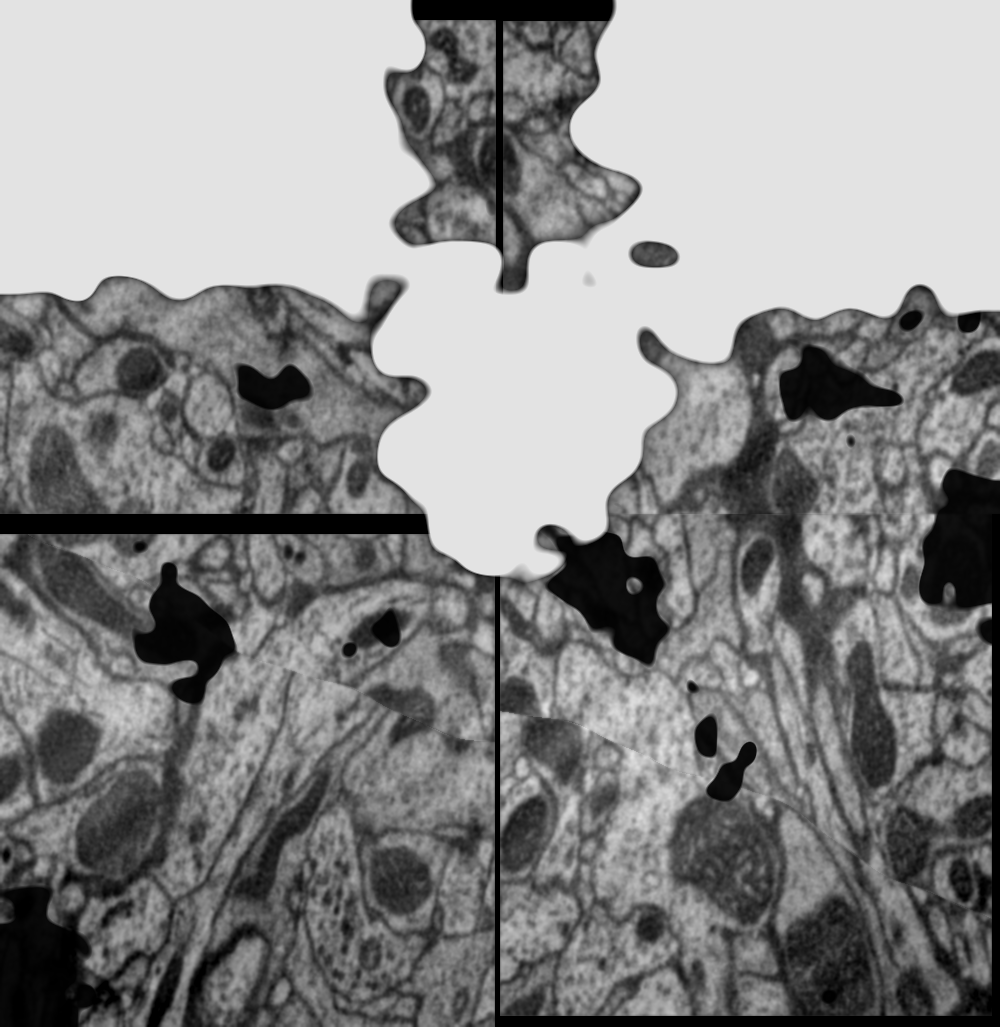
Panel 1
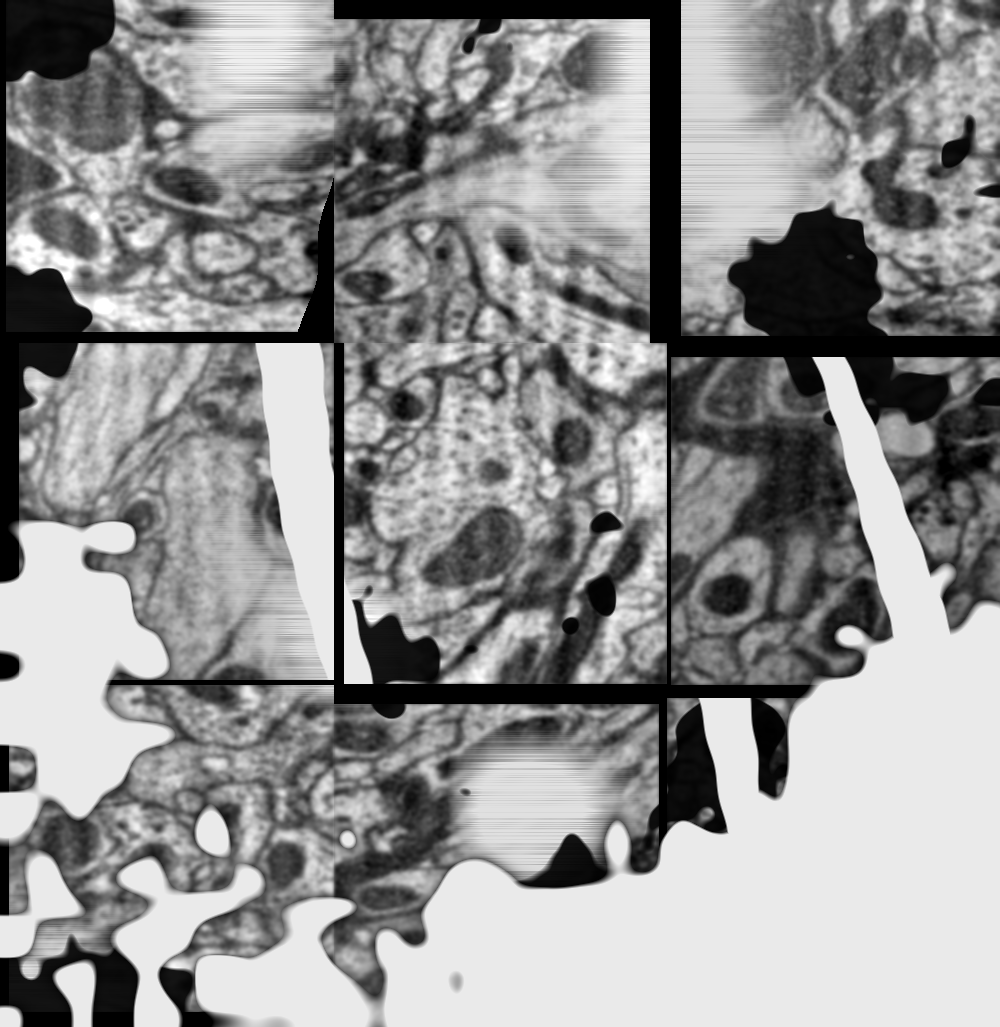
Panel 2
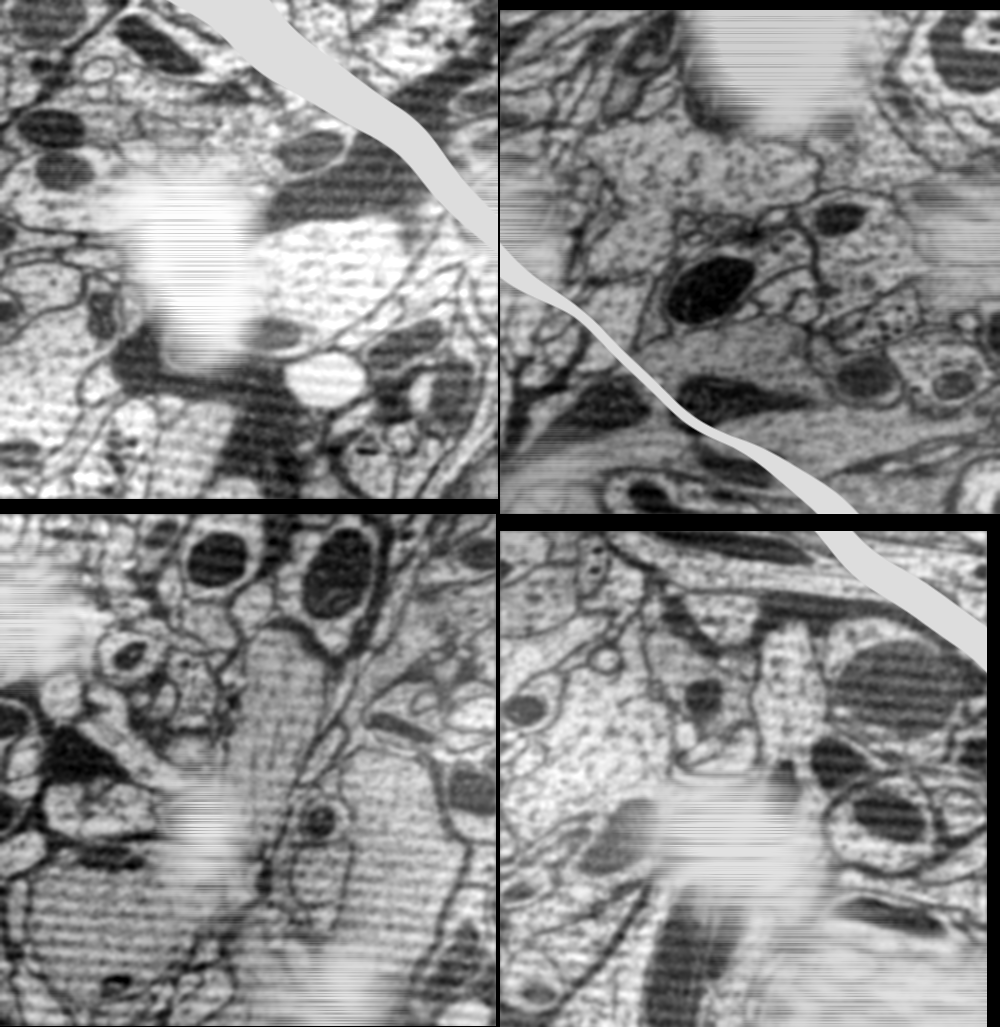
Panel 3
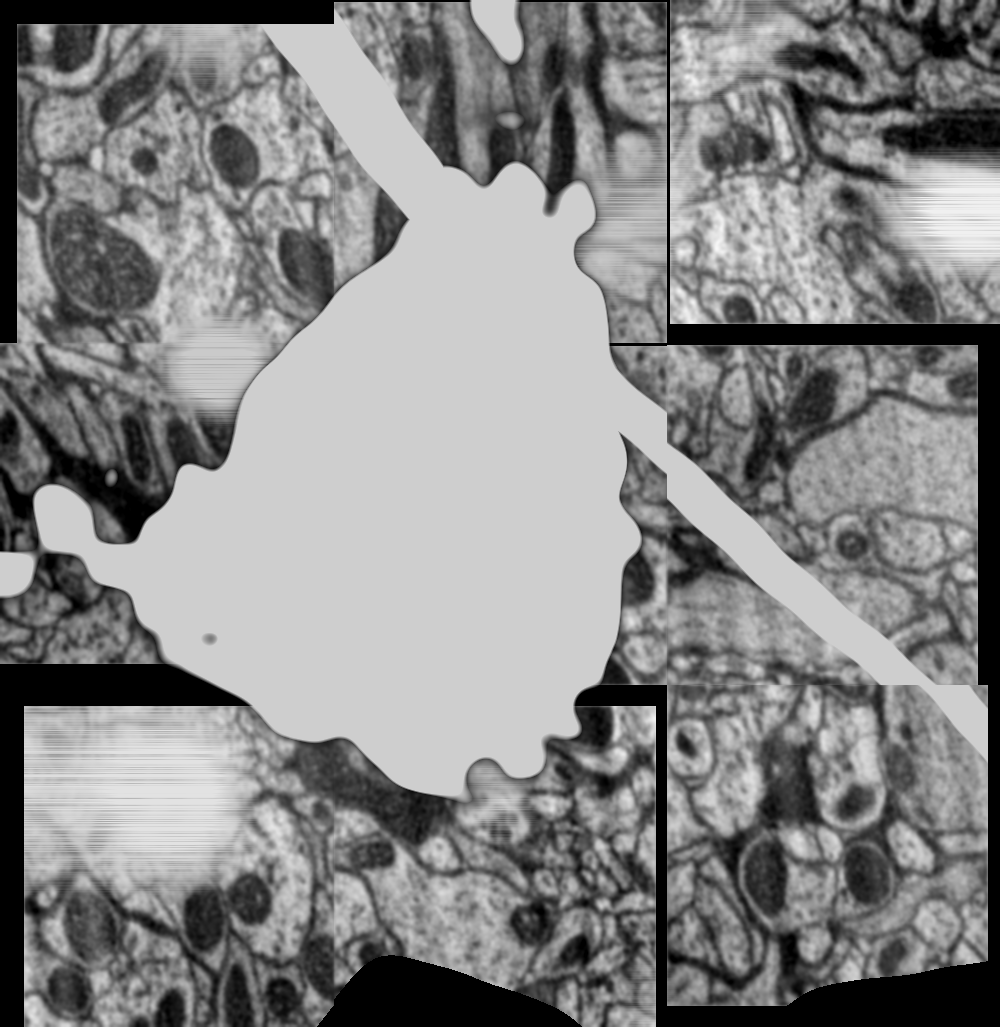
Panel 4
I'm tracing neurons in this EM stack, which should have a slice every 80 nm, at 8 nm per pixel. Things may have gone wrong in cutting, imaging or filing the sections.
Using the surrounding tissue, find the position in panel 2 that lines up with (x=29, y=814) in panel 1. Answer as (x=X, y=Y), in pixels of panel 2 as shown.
(x=96, y=201)

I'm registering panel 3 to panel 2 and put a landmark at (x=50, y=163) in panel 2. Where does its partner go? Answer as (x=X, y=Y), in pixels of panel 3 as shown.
(x=876, y=758)

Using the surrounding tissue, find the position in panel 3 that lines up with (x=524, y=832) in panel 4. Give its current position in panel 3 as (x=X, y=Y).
(x=113, y=466)

